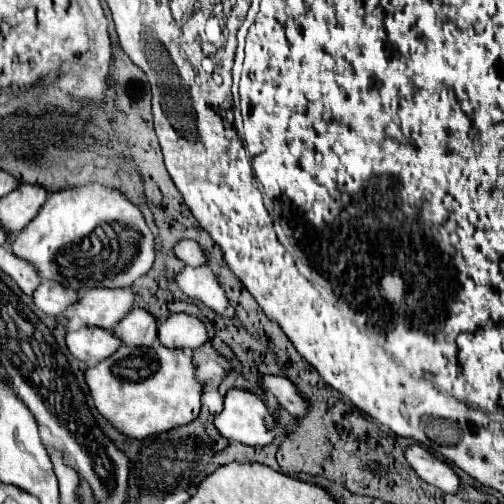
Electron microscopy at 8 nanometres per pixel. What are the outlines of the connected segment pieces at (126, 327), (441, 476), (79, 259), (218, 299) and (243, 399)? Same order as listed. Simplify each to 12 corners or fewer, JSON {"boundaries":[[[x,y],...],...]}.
{"boundaries":[[[134,308],[114,332],[124,344],[158,340],[158,318]],[[424,446],[408,448],[406,460],[428,484],[460,492],[460,478],[448,462]],[[98,182],[52,192],[10,248],[42,280],[130,286],[140,208]],[[186,266],[178,280],[186,298],[234,316],[216,274]],[[226,392],[214,420],[228,440],[268,446],[274,418],[260,394]]]}

